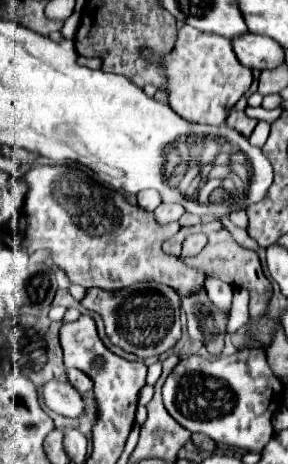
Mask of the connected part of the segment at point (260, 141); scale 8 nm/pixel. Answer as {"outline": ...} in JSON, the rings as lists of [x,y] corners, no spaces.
{"outline":[[[258,122],[258,126],[254,128],[252,136],[250,136],[250,142],[252,146],[264,146],[266,140],[268,140],[268,134],[270,134],[270,124],[268,122]]]}

